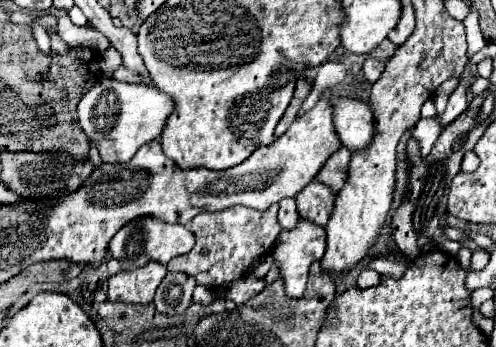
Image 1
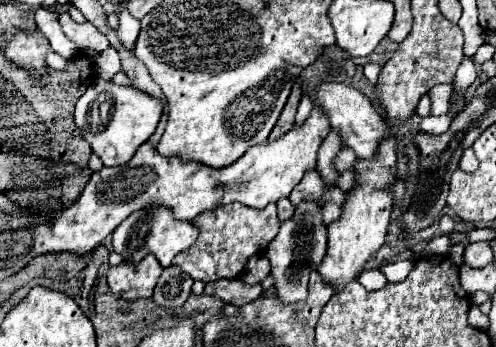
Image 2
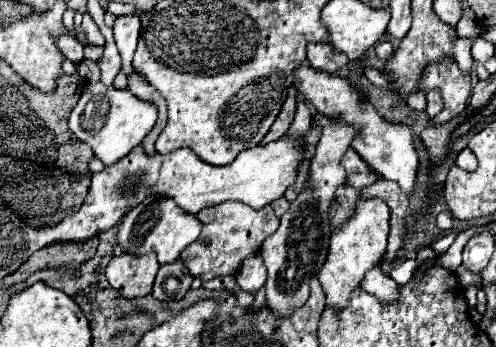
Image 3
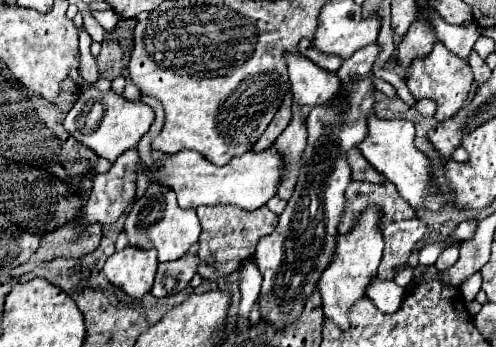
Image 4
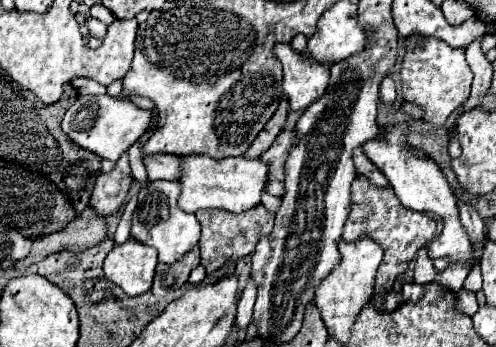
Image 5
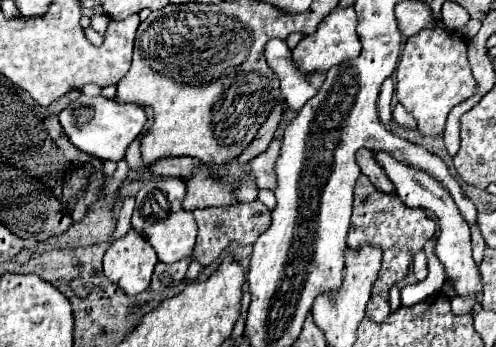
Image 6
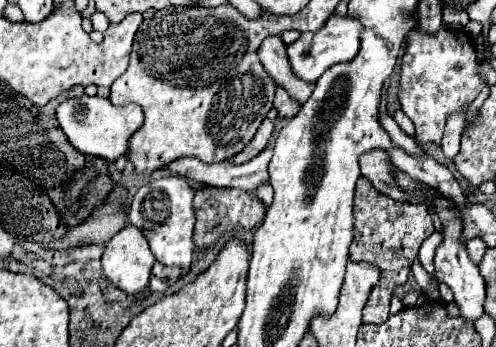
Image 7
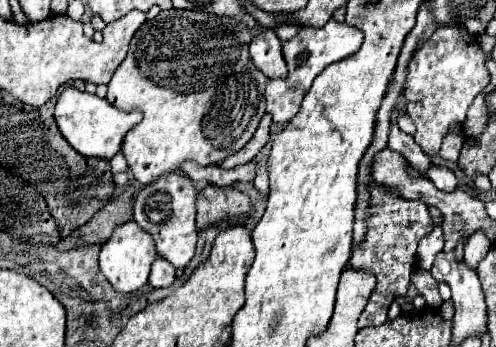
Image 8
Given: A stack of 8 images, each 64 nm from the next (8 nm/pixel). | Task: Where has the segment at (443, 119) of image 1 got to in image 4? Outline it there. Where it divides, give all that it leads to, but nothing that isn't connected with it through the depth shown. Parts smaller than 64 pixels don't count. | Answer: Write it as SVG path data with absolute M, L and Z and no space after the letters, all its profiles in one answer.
M430 10L430 12L432 12L432 24L436 28L436 34L444 42L444 46L452 54L456 54L458 58L462 58L462 60L468 62L470 50L472 50L474 42L480 36L480 28L476 24L470 24L468 28L464 28L464 26L450 26L434 10Z

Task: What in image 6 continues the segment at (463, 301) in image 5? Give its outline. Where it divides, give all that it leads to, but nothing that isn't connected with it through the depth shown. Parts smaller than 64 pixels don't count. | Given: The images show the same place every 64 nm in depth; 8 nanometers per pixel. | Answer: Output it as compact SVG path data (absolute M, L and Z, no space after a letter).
M460 296L452 298L452 310L456 314L468 314L468 312L472 312L474 304L476 304L476 300L472 300L472 298L460 298Z

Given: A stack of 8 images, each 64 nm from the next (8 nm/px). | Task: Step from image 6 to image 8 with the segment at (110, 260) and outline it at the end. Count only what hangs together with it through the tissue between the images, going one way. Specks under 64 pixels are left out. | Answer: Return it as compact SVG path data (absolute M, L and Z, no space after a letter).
M126 222L124 226L116 228L112 238L106 244L102 244L100 250L100 270L118 292L140 290L148 282L150 266L154 260L156 250L152 244L152 236L148 236L148 232L144 232L136 222Z

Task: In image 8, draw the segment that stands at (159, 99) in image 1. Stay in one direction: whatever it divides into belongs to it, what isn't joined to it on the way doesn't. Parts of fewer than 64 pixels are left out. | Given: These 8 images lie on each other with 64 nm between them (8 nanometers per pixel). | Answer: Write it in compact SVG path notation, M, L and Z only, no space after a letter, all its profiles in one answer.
M66 88L56 102L54 118L56 118L60 132L64 134L64 138L76 152L80 152L84 156L96 156L96 158L110 160L120 152L128 130L132 130L136 124L140 124L142 112L138 108L134 108L130 112L118 110L108 100L98 98L96 94L80 92L76 88Z

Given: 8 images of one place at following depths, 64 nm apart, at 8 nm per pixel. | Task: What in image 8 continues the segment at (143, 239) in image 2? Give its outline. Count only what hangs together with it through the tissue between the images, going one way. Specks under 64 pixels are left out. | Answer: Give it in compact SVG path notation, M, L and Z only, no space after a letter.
M170 172L146 184L134 200L134 222L154 238L156 254L168 260L174 268L186 268L196 250L196 190L192 180Z

